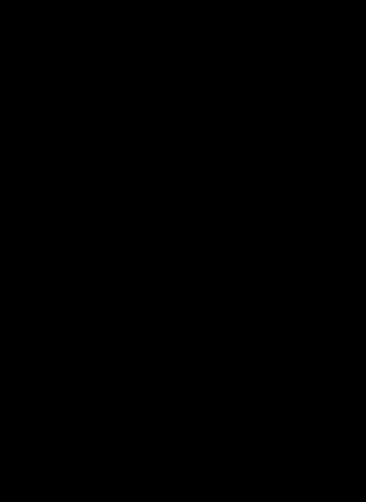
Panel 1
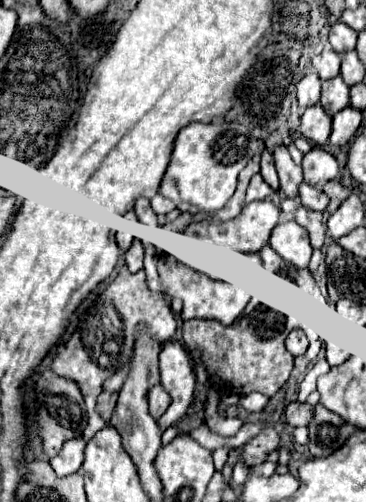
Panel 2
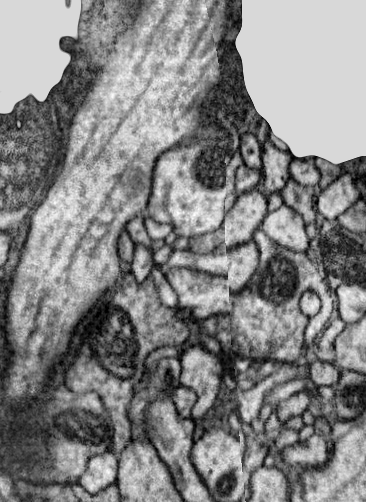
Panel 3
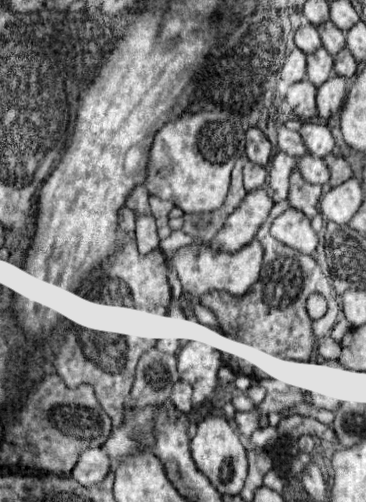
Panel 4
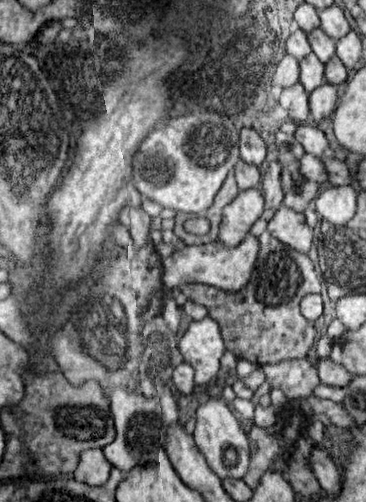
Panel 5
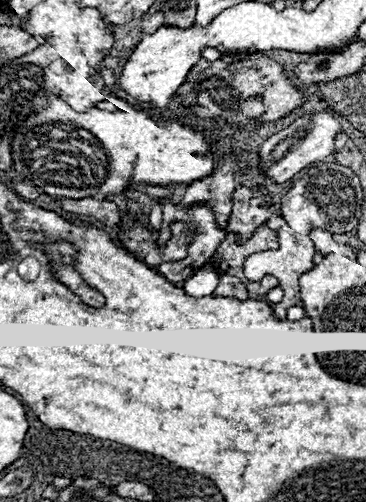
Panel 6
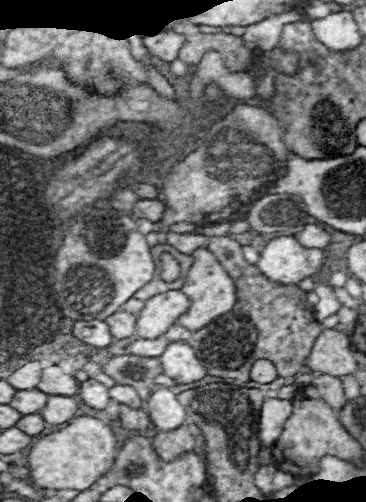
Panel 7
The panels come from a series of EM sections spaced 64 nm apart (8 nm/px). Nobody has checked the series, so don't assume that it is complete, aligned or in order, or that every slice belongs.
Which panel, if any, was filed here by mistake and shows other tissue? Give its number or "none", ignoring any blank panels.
6

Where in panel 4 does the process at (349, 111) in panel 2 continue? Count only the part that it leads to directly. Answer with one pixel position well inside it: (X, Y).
(331, 96)

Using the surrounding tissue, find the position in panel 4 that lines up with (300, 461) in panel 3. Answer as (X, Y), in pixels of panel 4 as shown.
(297, 484)

